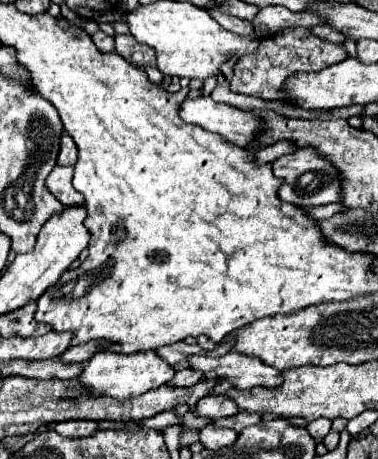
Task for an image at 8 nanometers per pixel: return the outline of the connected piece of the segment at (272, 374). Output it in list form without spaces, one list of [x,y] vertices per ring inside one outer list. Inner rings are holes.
[[[227,353],[223,357],[207,357],[207,355],[189,355],[187,357],[191,369],[199,369],[203,373],[215,371],[217,377],[229,381],[235,389],[253,389],[255,385],[275,387],[279,385],[279,369],[265,365],[263,361],[239,353]]]

